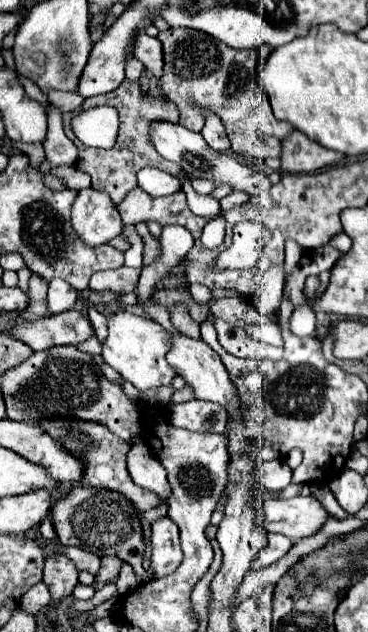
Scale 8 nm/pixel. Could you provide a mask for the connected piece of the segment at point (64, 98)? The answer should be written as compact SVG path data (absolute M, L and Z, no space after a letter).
M49 91L47 99L49 99L49 103L59 105L61 111L79 111L81 103L83 103L83 99L71 91L67 91L67 93L65 91Z

